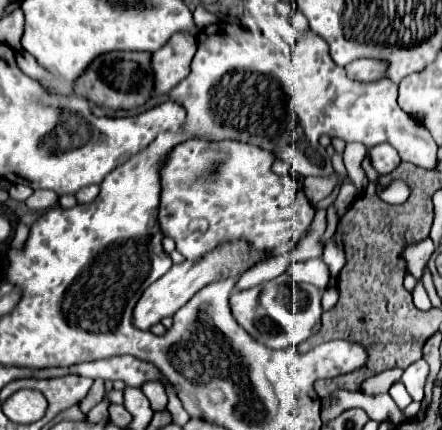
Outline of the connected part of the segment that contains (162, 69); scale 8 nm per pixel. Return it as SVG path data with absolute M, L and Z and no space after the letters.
M175 34L161 50L151 54L153 74L157 76L157 88L153 94L165 94L179 84L187 74L195 56L195 36Z

